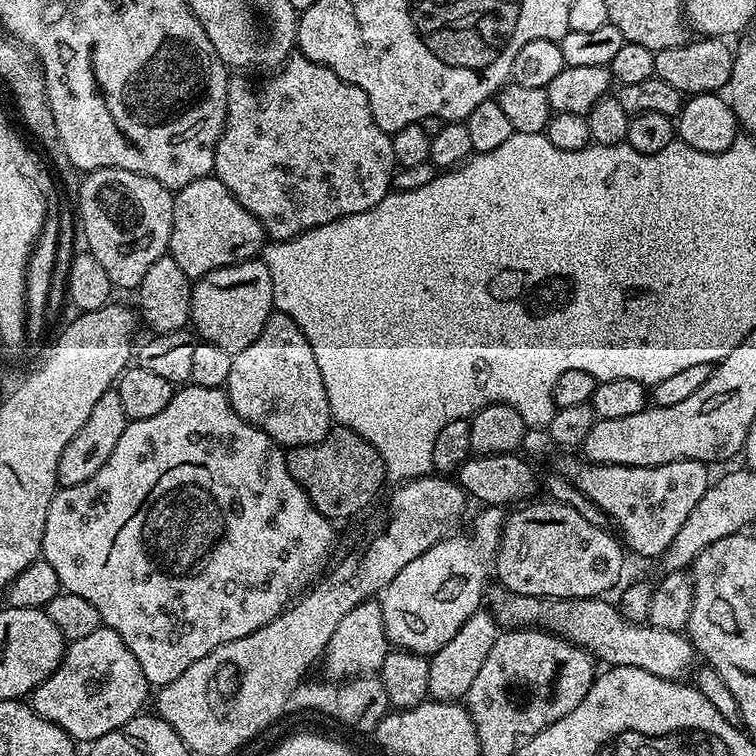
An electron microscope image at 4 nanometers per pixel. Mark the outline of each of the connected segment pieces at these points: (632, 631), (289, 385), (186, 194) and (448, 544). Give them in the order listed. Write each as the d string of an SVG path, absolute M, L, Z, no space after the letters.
M496 586L496 589L489 591L486 596L486 604L501 629L511 630L513 628L534 628L553 632L555 636L577 644L579 648L585 648L591 652L597 661L605 660L605 665L614 668L637 668L646 670L663 680L683 681L684 676L693 671L692 659L697 659L698 653L692 647L691 640L684 632L671 632L654 628L651 624L635 624L625 619L620 614L620 609L615 603L612 604L608 598L593 598L591 600L553 600L547 596L523 596L514 594L510 589L503 586Z
M273 311L269 316L266 326L262 326L262 334L253 344L233 355L226 391L232 408L243 420L265 432L285 449L306 446L326 438L328 429L334 424L326 398L326 386L322 386L322 370L318 370L314 350L310 350L310 342L306 342L306 334L302 334L299 326L278 311Z
M214 174L198 178L198 182L190 182L190 186L175 193L168 252L188 277L199 278L222 266L257 259L263 253L265 243L264 228L258 218L243 208L238 198L234 198Z
M484 506L479 509L481 512L472 520L472 529L469 530L468 536L456 536L457 534L449 534L440 540L434 546L430 546L430 550L426 550L422 554L418 554L418 558L414 558L414 562L406 562L406 566L402 566L402 570L398 570L398 574L394 574L394 578L384 587L384 591L379 593L378 599L380 609L382 610L382 622L384 629L388 635L389 645L395 646L397 649L405 652L417 652L419 656L431 657L432 653L438 651L442 646L446 646L446 642L450 642L450 638L454 638L454 634L458 634L458 630L462 630L462 626L466 622L466 618L470 618L475 612L481 611L482 601L486 596L486 587L488 576L490 580L490 569L494 564L496 551L500 548L500 535L504 529L504 521L506 512L500 506Z

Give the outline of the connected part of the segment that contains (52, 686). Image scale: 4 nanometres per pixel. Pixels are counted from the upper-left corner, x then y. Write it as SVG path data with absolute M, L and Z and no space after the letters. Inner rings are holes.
M102 626L87 638L78 638L65 647L62 662L46 682L30 693L30 703L36 713L64 728L73 740L91 742L102 738L102 734L110 734L110 730L118 730L118 726L130 722L130 718L141 715L145 711L144 703L150 700L148 691L148 679L146 674L142 674L142 666L138 666L138 658L130 654L130 646L126 646L112 628Z

